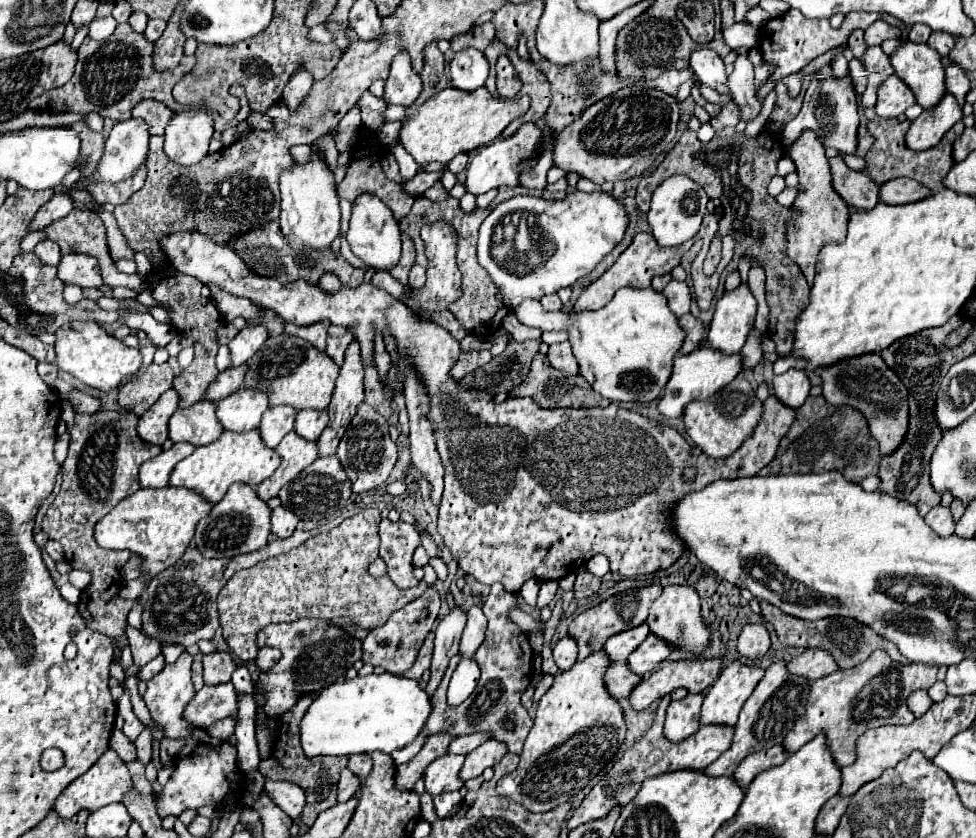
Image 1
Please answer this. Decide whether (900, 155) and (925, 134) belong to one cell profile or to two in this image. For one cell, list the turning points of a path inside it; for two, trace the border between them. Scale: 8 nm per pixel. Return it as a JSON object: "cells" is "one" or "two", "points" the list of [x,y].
{"cells":"two","points":[[911,121],[905,135],[905,143],[914,152],[923,152],[937,146],[946,135],[946,132],[949,132],[956,122],[961,121]]}

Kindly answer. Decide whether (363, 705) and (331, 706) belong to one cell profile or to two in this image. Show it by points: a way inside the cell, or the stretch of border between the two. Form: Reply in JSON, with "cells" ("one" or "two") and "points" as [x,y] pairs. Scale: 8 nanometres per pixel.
{"cells":"one","points":[[347,705]]}

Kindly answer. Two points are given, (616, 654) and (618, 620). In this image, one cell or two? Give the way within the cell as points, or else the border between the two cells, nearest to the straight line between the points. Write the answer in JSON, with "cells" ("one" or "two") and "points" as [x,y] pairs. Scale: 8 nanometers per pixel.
{"cells":"two","points":[[602,650],[610,636],[647,623]]}

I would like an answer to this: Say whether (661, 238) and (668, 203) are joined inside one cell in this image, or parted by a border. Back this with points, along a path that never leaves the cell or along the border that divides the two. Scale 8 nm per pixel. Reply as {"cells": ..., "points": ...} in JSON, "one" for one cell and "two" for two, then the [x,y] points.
{"cells":"one","points":[[668,231]]}

